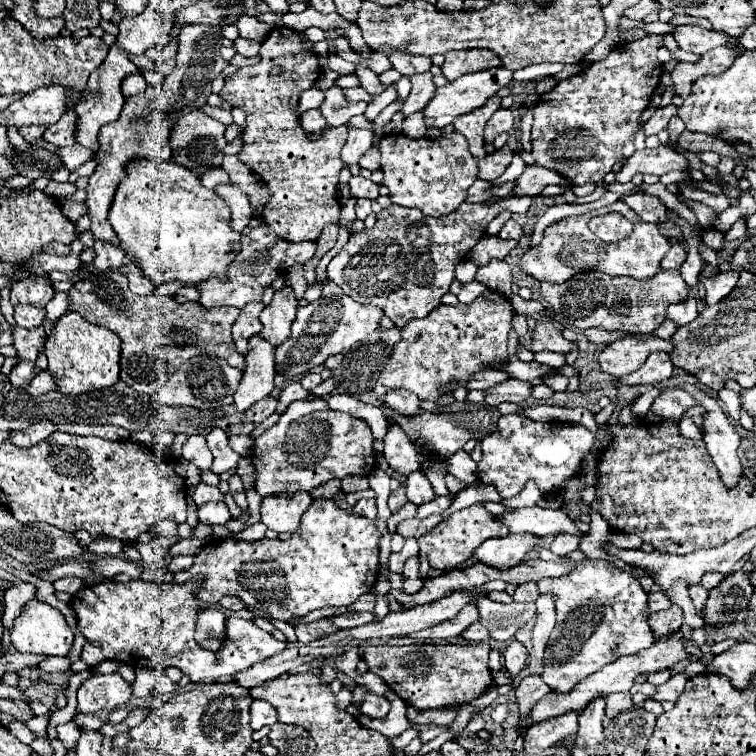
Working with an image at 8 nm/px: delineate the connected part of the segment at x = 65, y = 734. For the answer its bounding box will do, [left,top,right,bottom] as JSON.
[57,722,81,752]

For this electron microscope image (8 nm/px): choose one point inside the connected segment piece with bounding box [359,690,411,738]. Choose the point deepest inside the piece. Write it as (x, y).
(395, 723)

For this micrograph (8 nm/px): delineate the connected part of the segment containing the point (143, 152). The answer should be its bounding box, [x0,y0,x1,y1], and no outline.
[87,24,229,246]

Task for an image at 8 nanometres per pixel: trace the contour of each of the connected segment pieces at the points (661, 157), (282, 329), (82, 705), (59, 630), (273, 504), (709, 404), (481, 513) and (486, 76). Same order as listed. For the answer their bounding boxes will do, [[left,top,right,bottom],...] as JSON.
[[615,146,687,182],[259,286,297,346],[77,674,131,712],[11,600,73,656],[261,492,311,532],[683,384,743,488],[419,504,509,572],[423,66,513,130]]

